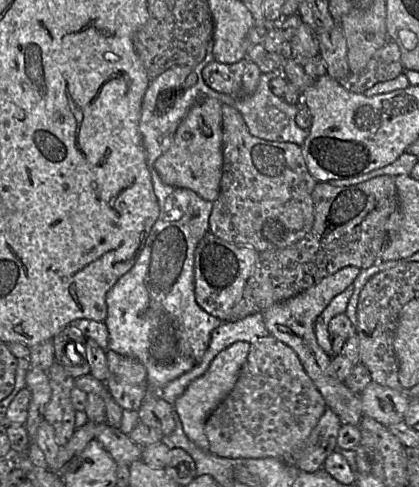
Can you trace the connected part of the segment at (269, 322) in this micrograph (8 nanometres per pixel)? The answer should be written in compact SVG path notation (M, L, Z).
M351 266L344 267L305 291L287 300L277 302L262 311L269 334L295 351L305 372L321 393L328 408L338 416L342 424L356 427L362 418L360 398L352 393L333 373L330 366L330 356L317 342L315 322L337 295L353 287L360 270Z

